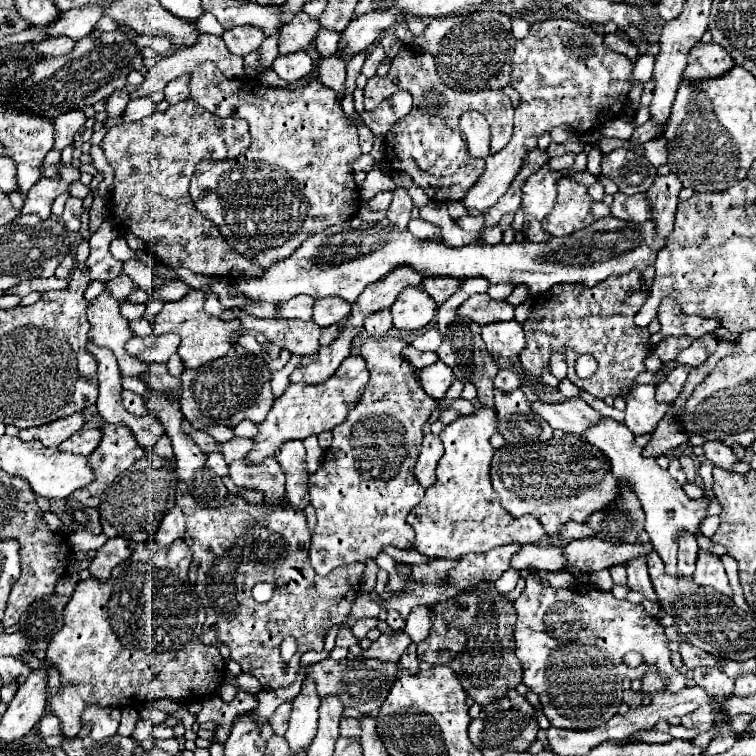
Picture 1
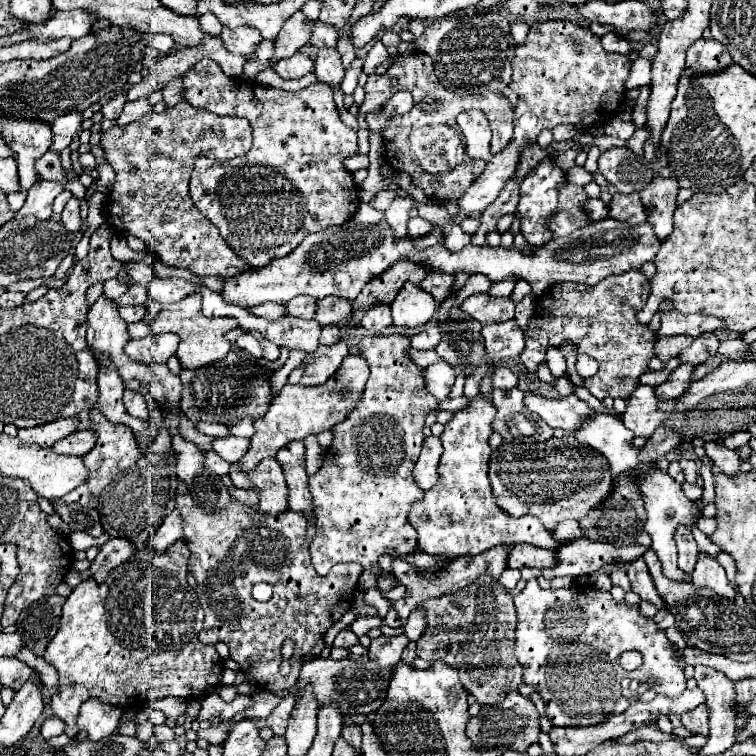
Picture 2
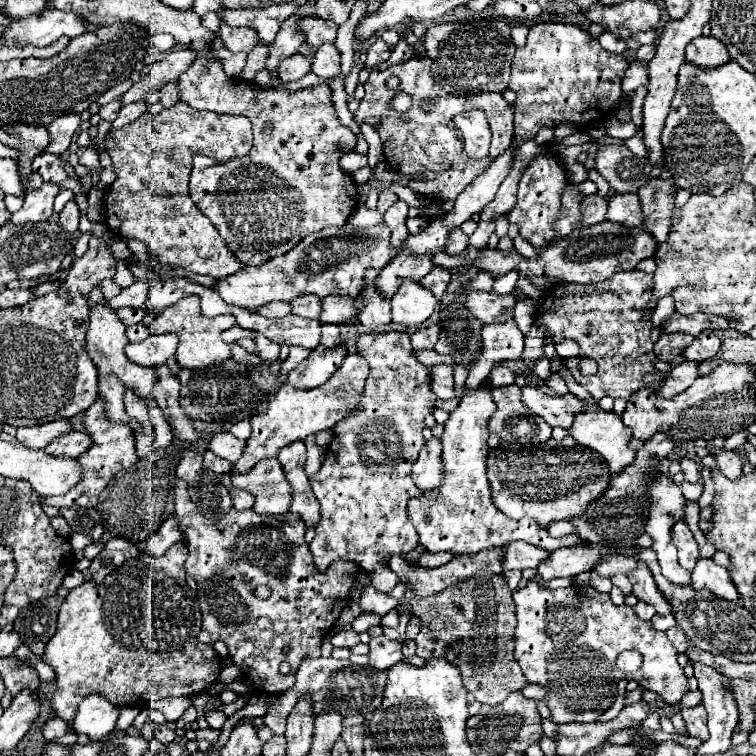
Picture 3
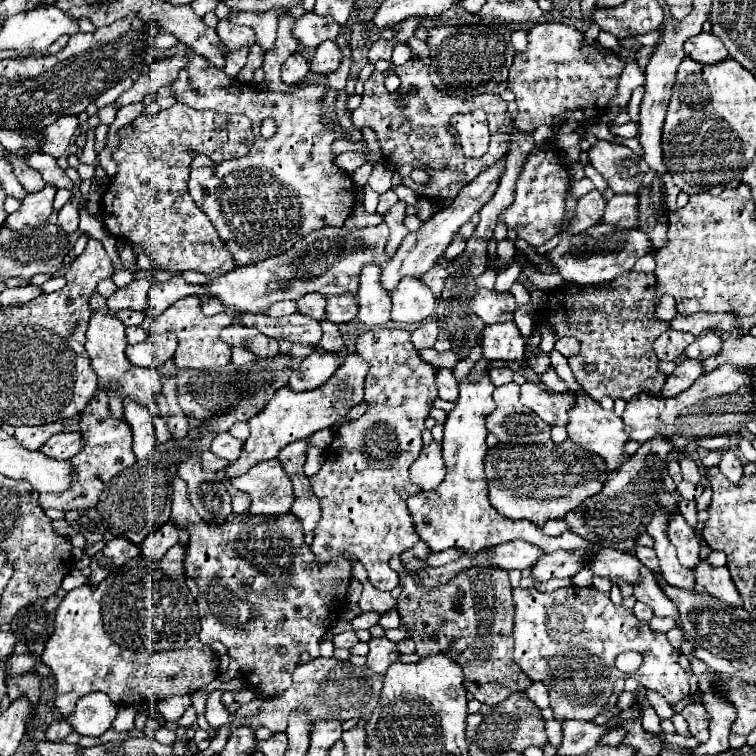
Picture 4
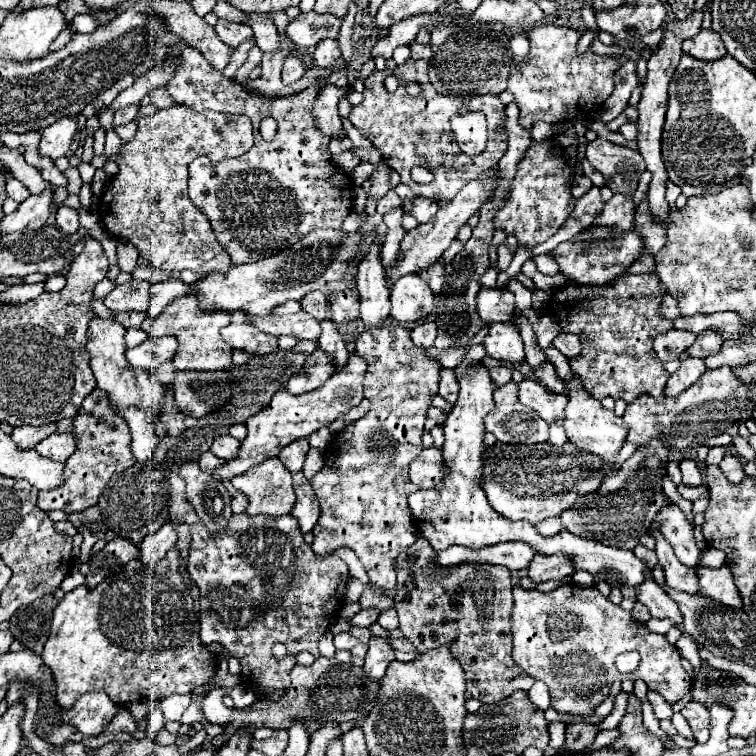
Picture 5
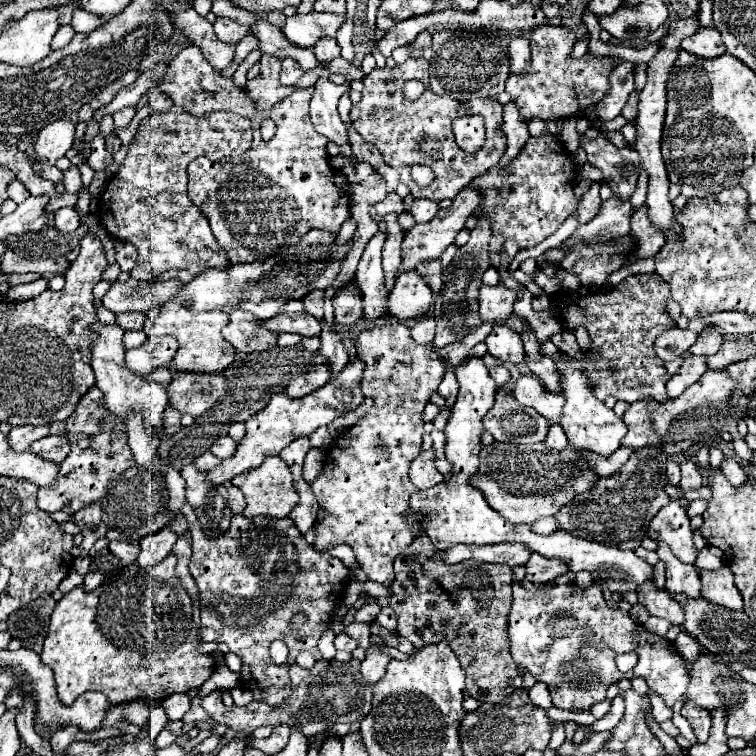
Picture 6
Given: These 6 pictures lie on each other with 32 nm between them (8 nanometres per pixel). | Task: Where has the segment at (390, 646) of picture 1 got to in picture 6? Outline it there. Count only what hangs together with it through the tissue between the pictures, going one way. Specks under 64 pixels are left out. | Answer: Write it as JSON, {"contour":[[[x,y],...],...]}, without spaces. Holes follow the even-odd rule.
{"contour":[[[372,644],[372,646],[368,648],[368,652],[366,652],[366,658],[364,658],[362,666],[360,666],[360,672],[362,672],[364,680],[368,680],[368,684],[376,684],[376,682],[384,676],[386,664],[388,664],[390,660],[392,660],[390,654],[382,652],[376,644]]]}

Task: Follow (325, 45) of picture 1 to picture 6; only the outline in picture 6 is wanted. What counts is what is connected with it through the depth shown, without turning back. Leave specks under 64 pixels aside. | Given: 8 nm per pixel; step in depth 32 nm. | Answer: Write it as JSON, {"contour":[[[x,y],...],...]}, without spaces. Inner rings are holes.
{"contour":[[[318,12],[296,14],[296,16],[286,18],[286,26],[282,32],[292,44],[300,48],[310,48],[320,38],[326,38],[326,36],[334,38],[342,22],[344,22],[344,16],[318,14]]]}

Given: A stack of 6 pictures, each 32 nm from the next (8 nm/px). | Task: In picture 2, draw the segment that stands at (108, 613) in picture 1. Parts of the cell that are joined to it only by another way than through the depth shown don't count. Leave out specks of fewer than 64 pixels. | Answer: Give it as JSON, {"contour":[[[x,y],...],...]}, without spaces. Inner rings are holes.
{"contour":[[[176,540],[162,554],[152,552],[150,544],[136,546],[136,554],[106,582],[98,584],[90,578],[72,590],[62,608],[60,628],[44,654],[60,674],[58,694],[52,696],[50,706],[66,724],[64,734],[72,738],[78,734],[78,712],[90,698],[124,708],[132,706],[134,698],[148,702],[166,696],[202,698],[220,684],[224,660],[214,646],[198,640],[204,610],[186,580],[188,558],[184,540]]]}

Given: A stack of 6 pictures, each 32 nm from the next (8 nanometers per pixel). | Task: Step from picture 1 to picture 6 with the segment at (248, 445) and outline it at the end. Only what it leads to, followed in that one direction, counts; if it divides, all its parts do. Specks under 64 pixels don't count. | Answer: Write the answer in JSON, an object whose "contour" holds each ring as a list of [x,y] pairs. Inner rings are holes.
{"contour":[[[220,436],[220,438],[216,438],[216,442],[210,446],[210,452],[212,452],[214,456],[218,456],[218,458],[230,458],[230,456],[234,456],[236,446],[238,446],[238,442],[232,440],[230,436]]]}

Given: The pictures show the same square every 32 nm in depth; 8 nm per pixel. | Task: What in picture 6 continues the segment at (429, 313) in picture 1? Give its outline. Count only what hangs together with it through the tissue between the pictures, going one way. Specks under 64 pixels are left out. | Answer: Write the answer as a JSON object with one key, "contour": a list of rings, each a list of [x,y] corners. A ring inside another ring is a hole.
{"contour":[[[418,272],[400,274],[390,292],[390,314],[398,320],[424,316],[434,308],[434,294]]]}

